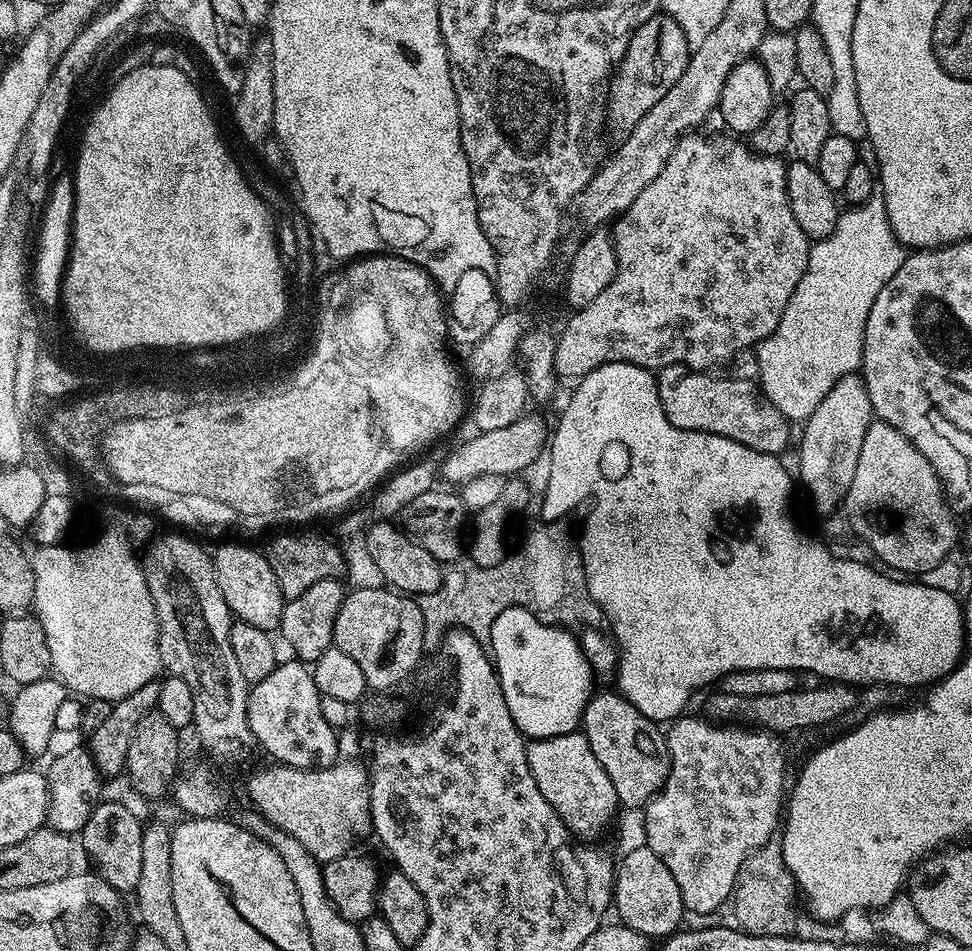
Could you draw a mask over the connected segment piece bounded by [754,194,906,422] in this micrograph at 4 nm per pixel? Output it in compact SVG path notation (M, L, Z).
M877 194L866 202L841 211L834 226L834 234L815 241L808 250L806 274L802 282L794 286L790 302L774 330L761 340L755 349L756 368L760 371L758 383L766 398L778 406L778 410L790 422L803 422L818 410L818 402L830 394L830 390L843 376L851 376L861 367L864 358L864 331L866 318L870 318L870 306L874 298L882 294L882 286L898 274L906 255L906 249L894 234L890 218L886 214L884 197Z

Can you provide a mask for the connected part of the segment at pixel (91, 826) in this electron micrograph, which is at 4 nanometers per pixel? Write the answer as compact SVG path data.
M102 800L91 812L90 820L80 833L82 846L92 865L104 881L117 893L133 893L142 874L143 823L126 806L118 802Z

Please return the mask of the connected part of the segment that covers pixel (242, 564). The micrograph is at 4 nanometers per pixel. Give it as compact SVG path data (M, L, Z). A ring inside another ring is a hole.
M224 544L214 552L214 563L218 590L222 590L222 598L233 617L269 633L279 629L286 601L278 586L278 578L274 578L274 570L270 570L267 555L244 544Z

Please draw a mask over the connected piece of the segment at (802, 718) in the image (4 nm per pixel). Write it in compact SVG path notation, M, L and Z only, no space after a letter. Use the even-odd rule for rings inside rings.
M824 682L821 688L798 686L786 694L766 694L762 698L742 698L738 694L726 694L722 690L708 700L707 715L716 722L739 722L744 726L755 726L777 734L804 732L807 728L820 728L840 720L856 704L855 687L835 682Z

